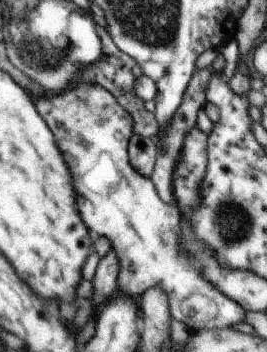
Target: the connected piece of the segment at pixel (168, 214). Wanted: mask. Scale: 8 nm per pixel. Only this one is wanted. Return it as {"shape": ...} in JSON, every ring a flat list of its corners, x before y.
{"shape":[[77,82,73,89,53,95,35,96,35,107,47,121,51,133,57,139,57,147,71,171,79,215,89,231,106,237,120,261,118,289,125,296,139,297,147,288,161,286,169,298,170,314,193,329,230,328,244,321,245,310,211,282,205,281,198,266,187,260,180,252,181,214,175,203,165,203,157,193,150,178,142,176,130,162,128,145,133,135,134,121,119,105,116,97,102,85]]}

